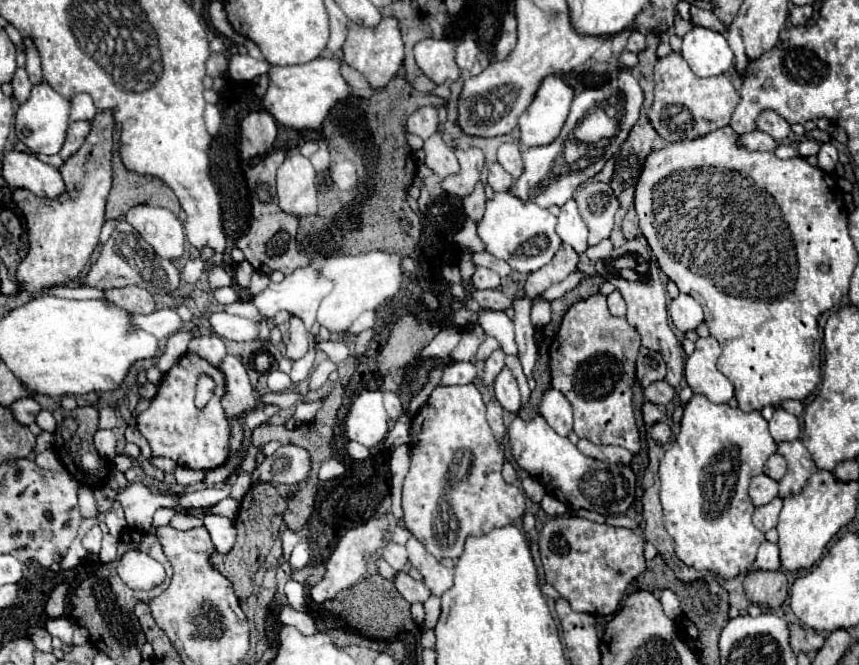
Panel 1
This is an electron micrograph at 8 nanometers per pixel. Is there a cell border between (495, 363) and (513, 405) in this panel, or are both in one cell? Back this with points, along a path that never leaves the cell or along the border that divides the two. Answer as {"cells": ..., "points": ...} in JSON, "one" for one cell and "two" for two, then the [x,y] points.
{"cells":"two","points":[[491,387],[494,383],[495,377],[498,376],[498,374],[504,369],[505,365]]}

